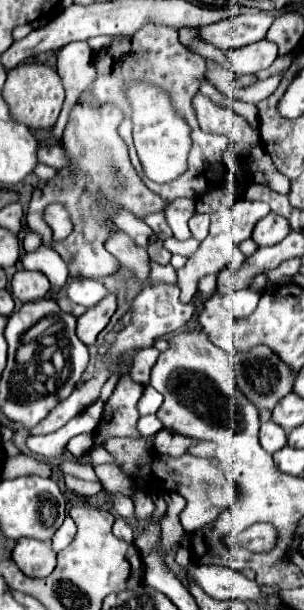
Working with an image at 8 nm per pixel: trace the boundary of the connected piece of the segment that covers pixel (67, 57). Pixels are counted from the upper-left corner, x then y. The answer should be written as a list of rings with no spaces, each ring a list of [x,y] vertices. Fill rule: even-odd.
[[[74,42],[64,46],[58,52],[58,74],[64,80],[66,88],[66,100],[64,108],[60,112],[60,118],[54,126],[54,136],[62,138],[64,126],[68,122],[68,116],[78,100],[78,96],[92,84],[94,70],[90,68],[90,46],[86,42]]]

